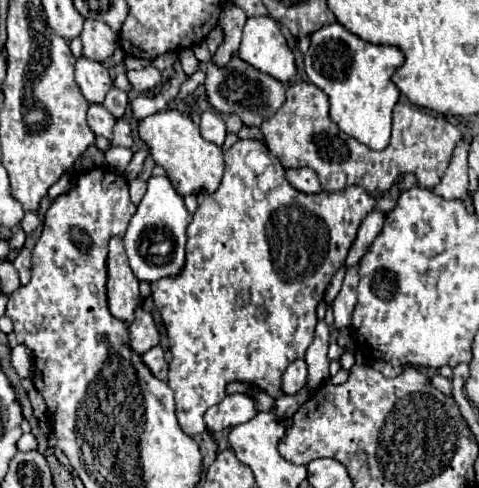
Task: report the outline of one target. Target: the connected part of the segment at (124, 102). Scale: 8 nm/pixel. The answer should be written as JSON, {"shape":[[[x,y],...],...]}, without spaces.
{"shape":[[[110,88],[110,92],[104,98],[104,108],[114,116],[114,118],[122,118],[124,110],[128,106],[128,96],[126,92],[118,90],[118,88]]]}

